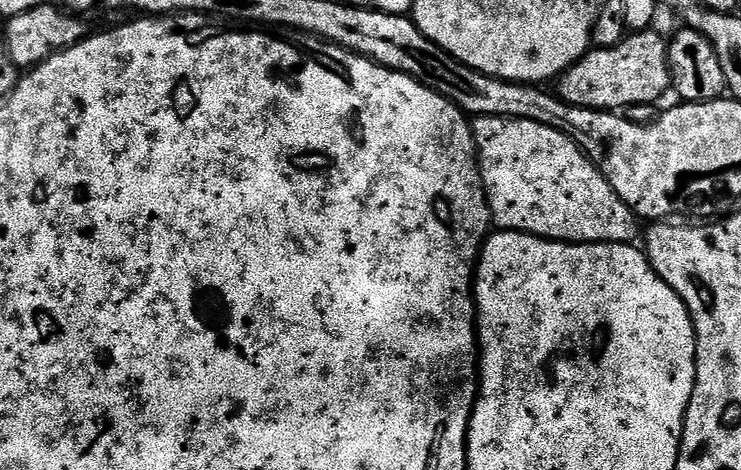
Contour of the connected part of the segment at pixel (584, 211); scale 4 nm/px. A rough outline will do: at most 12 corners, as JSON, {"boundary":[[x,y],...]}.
{"boundary":[[471,121],[492,224],[635,241],[638,217],[566,134]]}

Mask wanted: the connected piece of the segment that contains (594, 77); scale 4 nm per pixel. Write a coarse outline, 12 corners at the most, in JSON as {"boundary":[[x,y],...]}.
{"boundary":[[633,32],[558,77],[570,106],[619,113],[672,88],[668,40]]}

